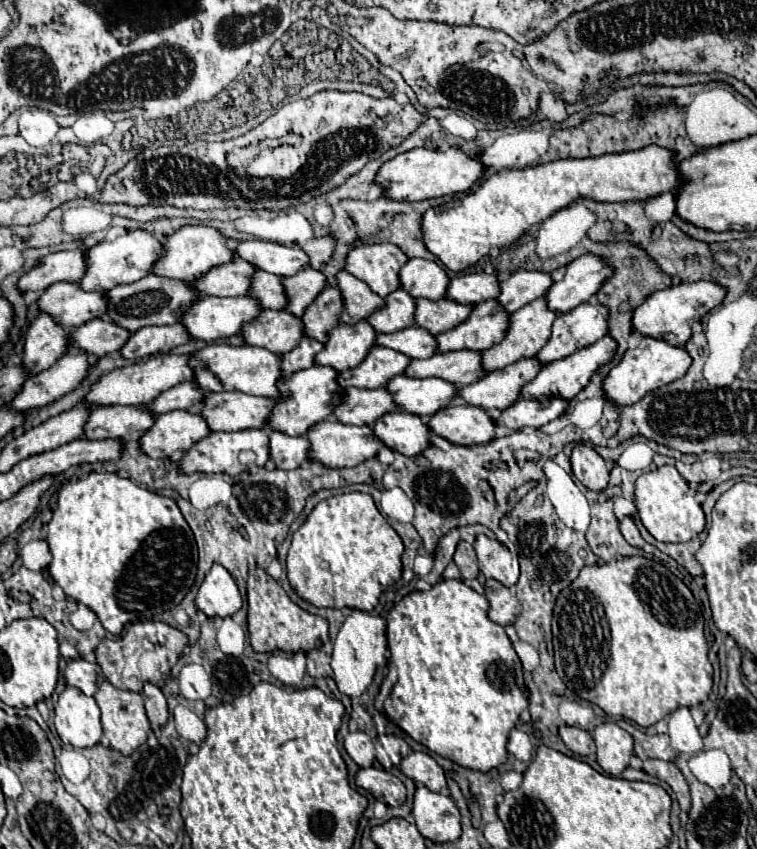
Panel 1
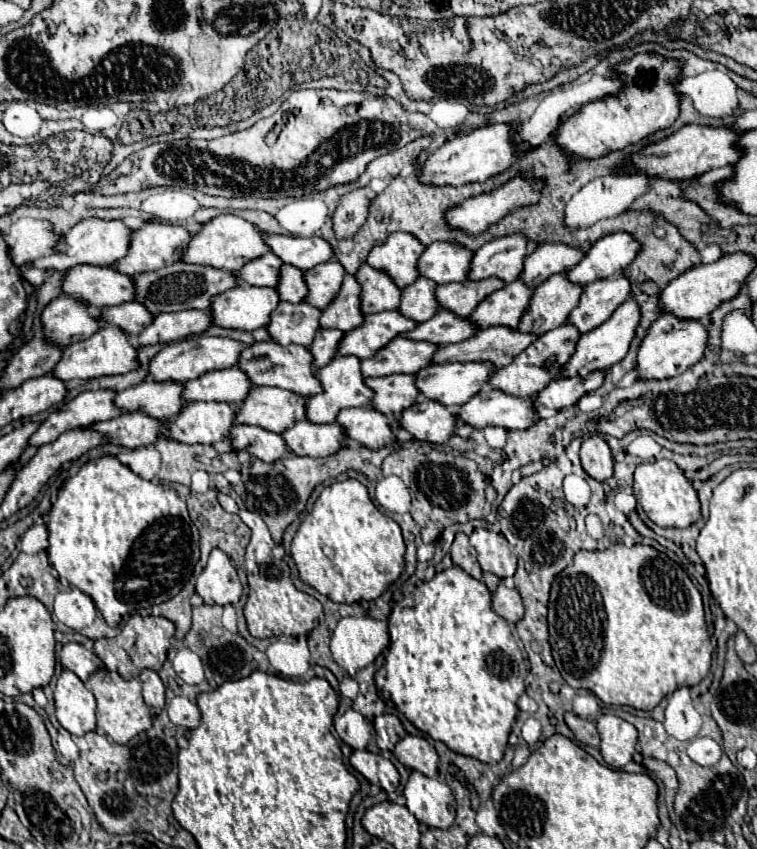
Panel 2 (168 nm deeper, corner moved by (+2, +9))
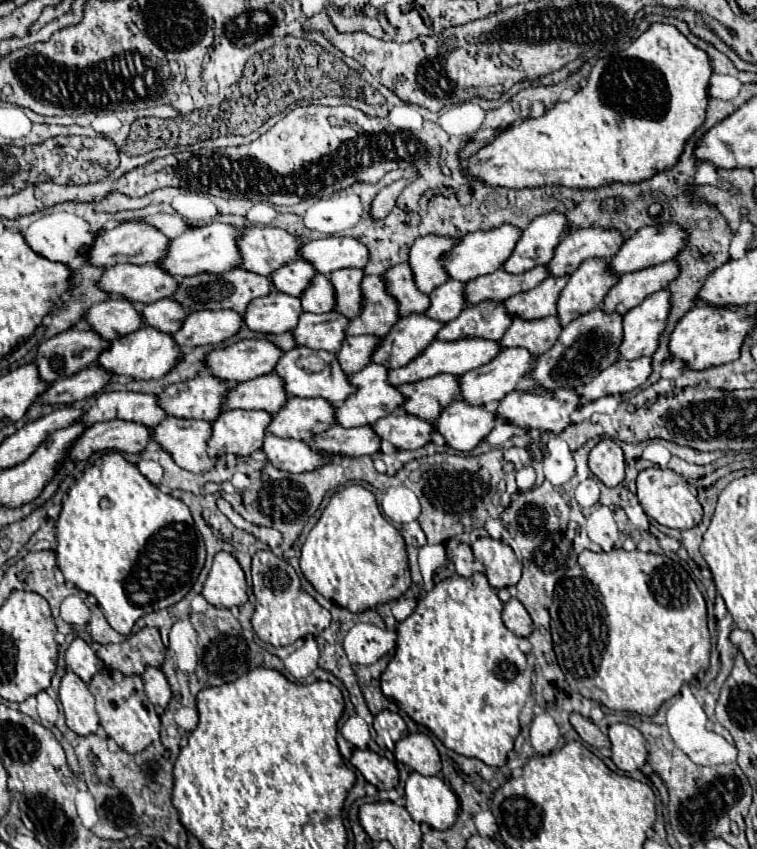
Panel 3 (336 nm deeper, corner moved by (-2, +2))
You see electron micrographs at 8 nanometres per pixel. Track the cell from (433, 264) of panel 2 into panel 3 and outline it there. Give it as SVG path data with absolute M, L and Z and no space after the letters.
M503 224L503 226L499 226L495 230L487 230L487 232L471 232L471 234L463 236L459 246L455 246L451 252L445 254L445 258L443 258L445 268L451 278L461 280L461 282L469 282L473 278L491 274L505 264L505 260L511 256L519 238L521 238L521 228L517 228L513 224Z

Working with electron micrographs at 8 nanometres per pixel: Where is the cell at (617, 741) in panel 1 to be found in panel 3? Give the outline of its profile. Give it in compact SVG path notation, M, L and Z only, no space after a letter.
M611 724L609 740L613 750L611 760L615 762L617 768L631 772L641 768L647 762L647 754L649 754L647 744L643 734L637 728L629 724Z

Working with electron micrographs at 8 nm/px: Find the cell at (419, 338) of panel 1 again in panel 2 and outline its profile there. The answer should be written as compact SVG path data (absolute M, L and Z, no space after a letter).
M441 309L429 321L419 323L413 331L401 333L401 337L413 341L427 341L433 345L447 345L447 343L459 343L463 339L469 339L475 333L477 327L473 323L469 323L467 319L459 319L453 313Z

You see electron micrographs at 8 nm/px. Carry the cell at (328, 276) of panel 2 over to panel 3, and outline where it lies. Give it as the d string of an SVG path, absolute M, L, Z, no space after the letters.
M343 268L331 274L331 282L337 292L335 310L345 314L347 318L361 314L361 280L363 270L359 268Z

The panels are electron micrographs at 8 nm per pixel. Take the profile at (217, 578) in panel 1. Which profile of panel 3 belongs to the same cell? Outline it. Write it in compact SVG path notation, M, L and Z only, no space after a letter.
M215 554L211 572L203 584L201 594L211 606L217 608L233 608L247 602L247 580L233 554Z

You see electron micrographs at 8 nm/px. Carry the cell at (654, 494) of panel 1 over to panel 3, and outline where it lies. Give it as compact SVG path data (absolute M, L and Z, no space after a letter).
M661 468L641 470L637 476L637 498L639 498L645 514L655 518L661 526L687 530L687 528L695 528L703 518L703 508L701 508L697 496L691 492L687 480L669 468L667 470L661 470Z

